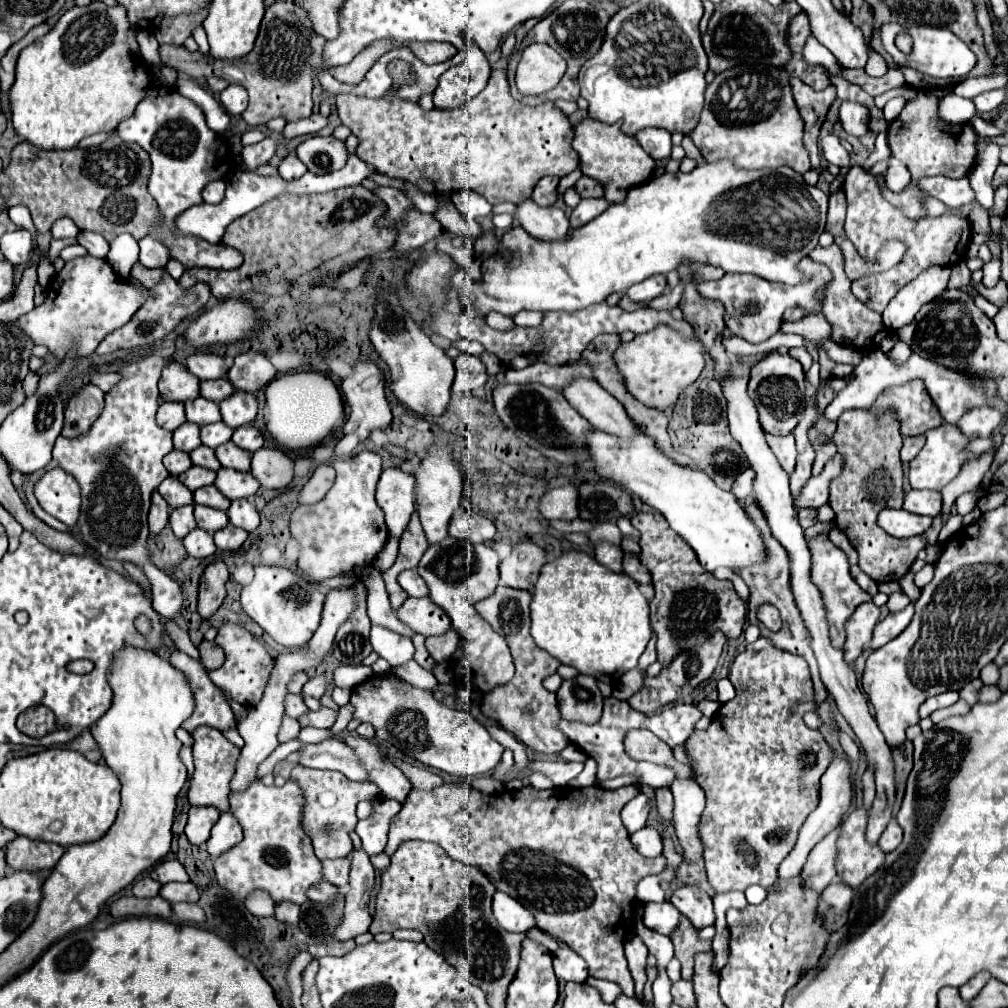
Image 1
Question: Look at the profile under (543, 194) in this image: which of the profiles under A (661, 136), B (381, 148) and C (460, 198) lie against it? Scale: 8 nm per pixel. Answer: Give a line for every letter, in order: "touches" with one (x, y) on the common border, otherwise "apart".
A: apart
B: touches (541, 179)
C: apart

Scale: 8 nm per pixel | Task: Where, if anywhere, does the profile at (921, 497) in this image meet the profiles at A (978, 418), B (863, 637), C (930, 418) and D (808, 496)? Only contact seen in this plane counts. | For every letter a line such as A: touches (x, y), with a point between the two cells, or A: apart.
A: apart
B: apart
C: apart
D: apart

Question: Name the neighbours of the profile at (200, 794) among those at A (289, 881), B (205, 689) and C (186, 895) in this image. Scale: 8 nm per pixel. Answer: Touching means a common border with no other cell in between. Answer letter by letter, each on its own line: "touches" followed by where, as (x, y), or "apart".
A: touches (228, 800)
B: touches (207, 725)
C: apart

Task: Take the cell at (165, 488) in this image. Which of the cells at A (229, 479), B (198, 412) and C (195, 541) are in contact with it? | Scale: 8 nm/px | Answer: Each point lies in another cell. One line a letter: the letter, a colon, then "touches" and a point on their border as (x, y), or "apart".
A: apart
B: apart
C: apart

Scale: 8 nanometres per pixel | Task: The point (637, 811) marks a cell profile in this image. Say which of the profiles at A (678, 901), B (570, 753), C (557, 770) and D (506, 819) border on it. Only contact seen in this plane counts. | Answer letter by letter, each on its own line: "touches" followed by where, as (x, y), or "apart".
A: apart
B: apart
C: apart
D: touches (622, 810)

